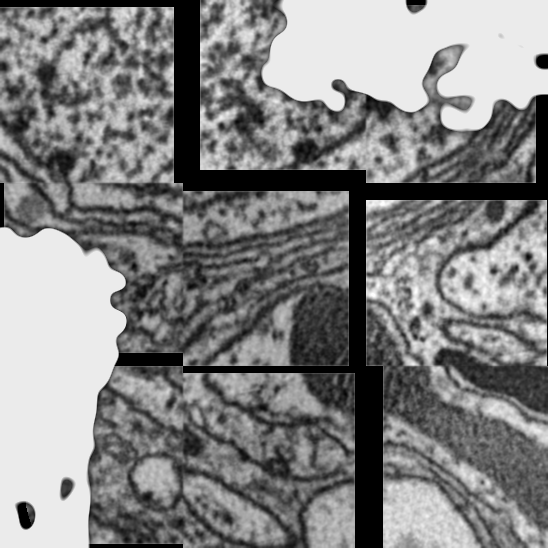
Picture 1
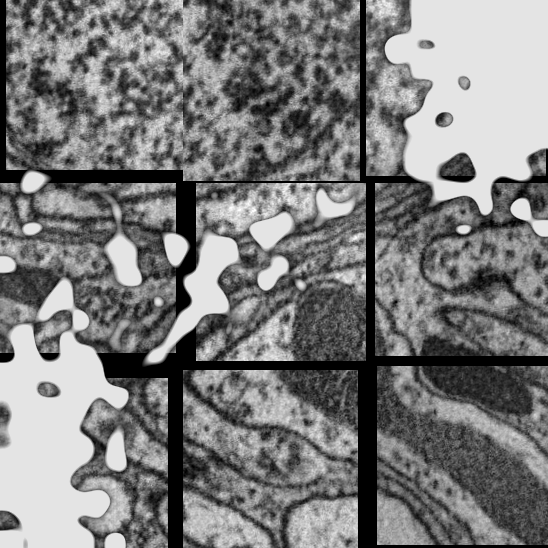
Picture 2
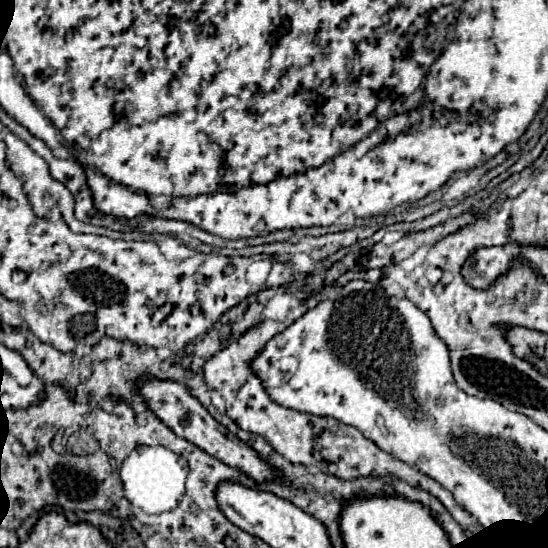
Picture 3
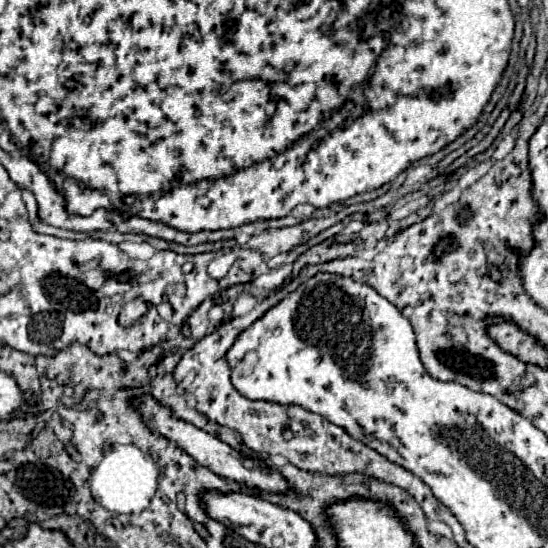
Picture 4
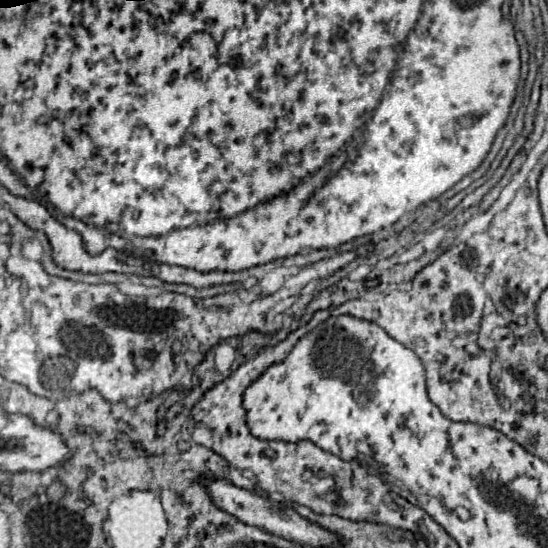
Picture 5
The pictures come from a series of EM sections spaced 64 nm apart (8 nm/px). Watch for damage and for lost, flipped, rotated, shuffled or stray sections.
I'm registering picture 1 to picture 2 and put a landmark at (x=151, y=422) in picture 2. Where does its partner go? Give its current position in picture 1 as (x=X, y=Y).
(x=185, y=411)

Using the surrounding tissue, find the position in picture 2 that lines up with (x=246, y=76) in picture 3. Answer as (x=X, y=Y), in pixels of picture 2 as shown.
(x=189, y=87)

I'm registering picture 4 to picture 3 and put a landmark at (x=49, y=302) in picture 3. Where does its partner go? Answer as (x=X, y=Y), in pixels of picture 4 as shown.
(x=11, y=304)

